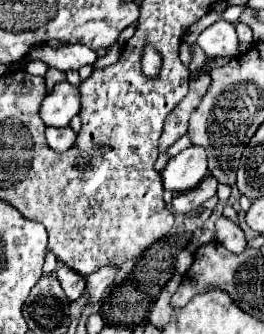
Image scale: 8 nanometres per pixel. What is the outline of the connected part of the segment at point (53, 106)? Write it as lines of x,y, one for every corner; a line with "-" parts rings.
67,81
57,83
43,99
39,115
47,127
65,127
79,113
79,89

